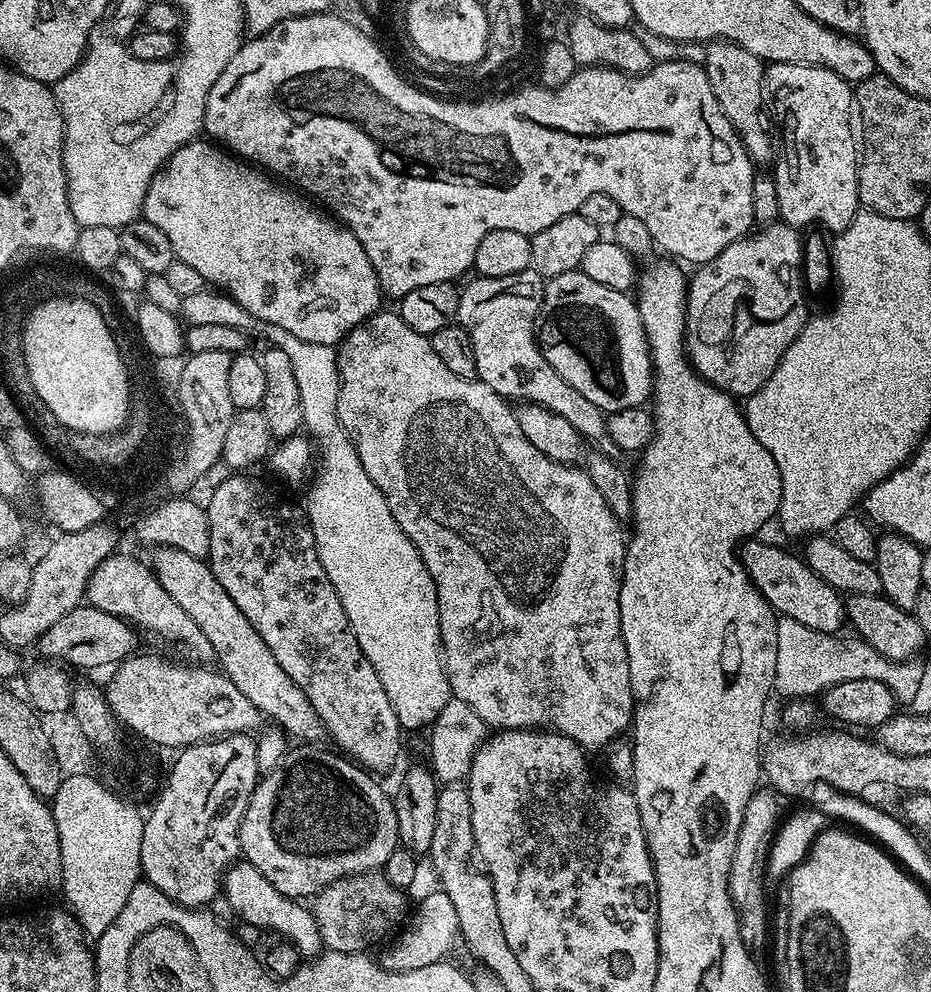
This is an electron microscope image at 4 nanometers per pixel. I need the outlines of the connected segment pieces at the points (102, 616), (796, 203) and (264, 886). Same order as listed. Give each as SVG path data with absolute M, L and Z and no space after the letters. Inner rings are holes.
M79 606L70 610L65 617L58 619L54 626L41 634L38 648L44 655L41 657L52 662L73 664L76 668L104 668L107 664L115 666L133 655L135 634L137 635L133 625L119 620L114 614L106 614L91 606Z
M769 63L764 70L764 102L770 109L775 123L778 125L779 135L782 137L782 160L784 156L784 168L774 172L776 189L778 190L778 206L780 207L780 220L797 230L807 229L809 226L819 226L832 234L839 234L850 226L858 209L861 207L860 195L858 194L858 136L852 133L854 128L854 88L828 68L820 68L817 64L774 64Z
M237 862L224 873L222 881L223 899L228 899L228 904L241 916L240 920L245 924L252 924L261 930L269 928L277 932L277 937L283 938L287 943L298 949L301 957L312 958L321 951L322 943L319 936L318 922L311 907L303 908L299 899L284 896L258 870L253 864Z

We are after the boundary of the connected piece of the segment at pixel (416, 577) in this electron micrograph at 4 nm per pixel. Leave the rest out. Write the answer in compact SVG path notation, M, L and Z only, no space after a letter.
M265 324L262 331L268 335L271 347L281 348L294 362L298 394L302 394L303 427L318 445L316 481L308 492L306 519L312 527L322 570L326 570L326 578L330 578L330 586L334 586L338 602L346 610L362 654L370 658L370 666L374 666L374 674L378 674L378 682L382 682L382 690L394 706L401 729L427 729L442 714L442 706L453 699L440 647L434 578L430 578L430 570L426 570L414 542L394 522L382 490L370 482L370 474L362 470L362 458L358 458L352 441L340 427L337 349L331 344L302 342L282 326Z

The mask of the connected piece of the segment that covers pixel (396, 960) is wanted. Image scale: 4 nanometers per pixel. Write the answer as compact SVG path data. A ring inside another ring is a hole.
M435 890L429 896L420 900L416 913L407 917L406 923L395 933L392 945L378 956L378 962L386 970L391 972L409 972L418 970L422 966L439 964L447 961L448 956L455 950L460 940L460 927L458 926L458 914L454 914L454 906L450 898L442 890Z

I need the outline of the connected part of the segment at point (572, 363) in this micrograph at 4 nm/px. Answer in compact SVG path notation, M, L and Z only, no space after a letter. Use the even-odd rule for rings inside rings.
M579 270L551 277L544 285L544 301L538 317L538 343L546 362L550 362L550 366L554 366L554 370L558 370L558 374L562 374L562 378L570 382L570 386L574 386L578 394L582 394L582 398L594 402L594 406L598 406L601 412L611 414L618 410L639 408L649 403L652 395L652 356L648 353L648 339L646 330L642 326L642 318L636 309L635 299L629 293L610 290L610 286L602 286L602 282L594 282L594 278L586 278L586 274Z

